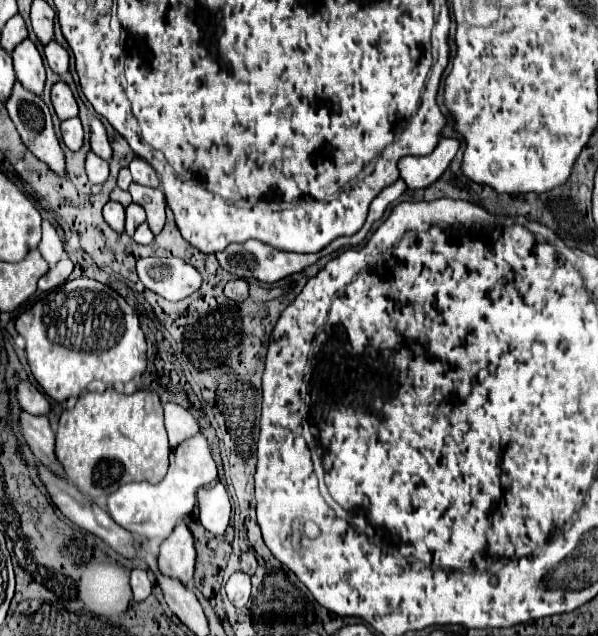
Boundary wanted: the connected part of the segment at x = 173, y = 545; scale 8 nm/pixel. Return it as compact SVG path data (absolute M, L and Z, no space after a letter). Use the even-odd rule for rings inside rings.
M181 522L171 532L171 536L161 544L159 570L163 574L179 578L183 584L187 584L193 578L193 566L195 566L193 536L191 536L191 530L187 528L187 524Z

